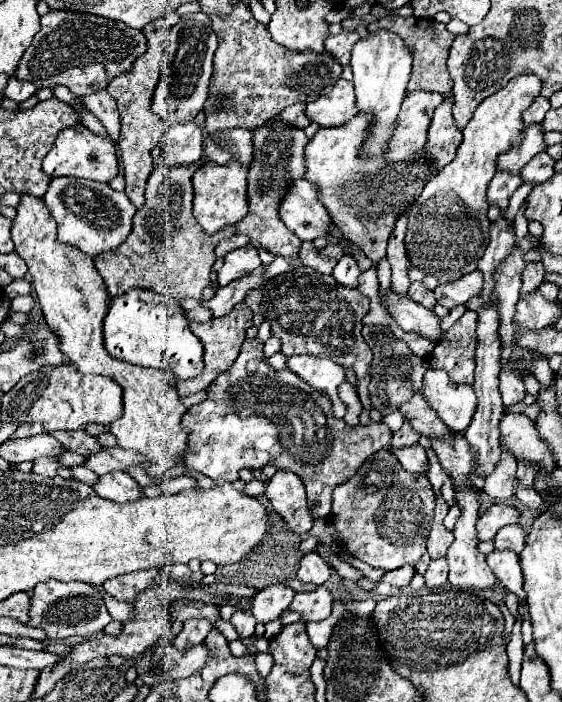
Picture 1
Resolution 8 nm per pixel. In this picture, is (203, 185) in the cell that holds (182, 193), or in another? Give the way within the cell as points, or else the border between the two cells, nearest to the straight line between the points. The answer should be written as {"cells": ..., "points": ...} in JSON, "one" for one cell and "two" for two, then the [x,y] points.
{"cells":"two","points":[[205,160],[204,165],[192,177],[194,217],[202,226],[202,229],[210,235],[220,233],[228,225],[236,226]]}

